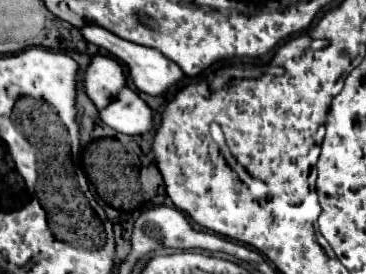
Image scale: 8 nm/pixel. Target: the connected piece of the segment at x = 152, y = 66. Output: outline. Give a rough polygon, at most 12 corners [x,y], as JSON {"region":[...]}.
{"region":[[87,24],[83,38],[129,68],[147,94],[163,94],[183,78],[161,52]]}

